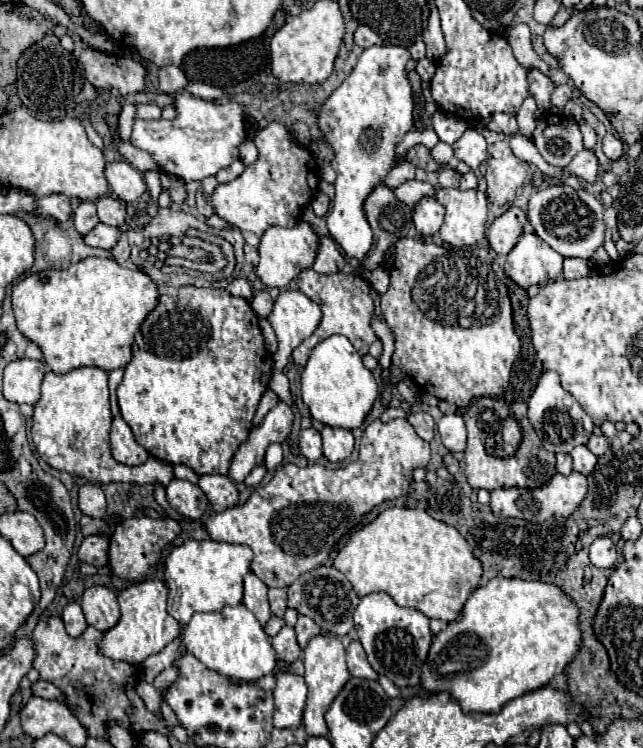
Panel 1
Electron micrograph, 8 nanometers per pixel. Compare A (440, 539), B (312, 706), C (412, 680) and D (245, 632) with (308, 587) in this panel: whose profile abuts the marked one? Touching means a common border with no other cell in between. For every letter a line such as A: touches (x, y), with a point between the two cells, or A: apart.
A: touches (348, 580)
B: touches (332, 634)
C: touches (353, 613)
D: apart

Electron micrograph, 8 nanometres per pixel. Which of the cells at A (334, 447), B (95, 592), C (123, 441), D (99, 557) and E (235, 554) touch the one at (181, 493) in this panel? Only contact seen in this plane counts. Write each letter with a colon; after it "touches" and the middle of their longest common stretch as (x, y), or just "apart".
A: apart
B: apart
C: apart
D: apart
E: apart

